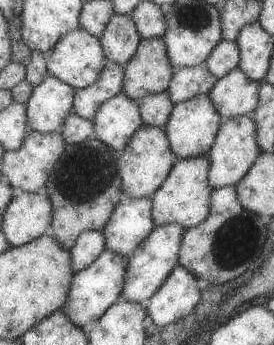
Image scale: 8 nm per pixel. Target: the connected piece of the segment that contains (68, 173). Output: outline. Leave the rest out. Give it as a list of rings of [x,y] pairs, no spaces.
[[[91,133],[79,144],[67,144],[61,158],[49,172],[42,192],[51,202],[51,222],[45,236],[53,238],[61,248],[69,250],[85,230],[103,230],[113,208],[121,200],[121,180],[117,176],[117,157],[121,154],[99,142]]]

